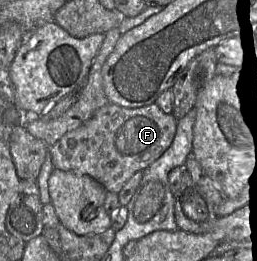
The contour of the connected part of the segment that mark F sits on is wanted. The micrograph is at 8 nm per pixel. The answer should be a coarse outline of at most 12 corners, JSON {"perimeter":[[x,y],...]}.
{"perimeter":[[108,103],[49,147],[118,193],[170,147],[155,103]]}

